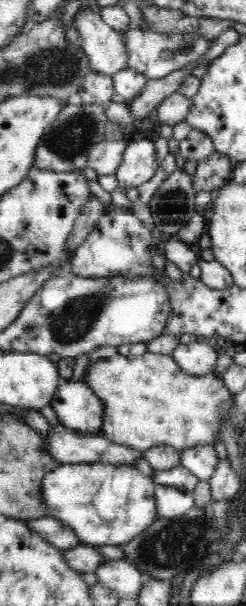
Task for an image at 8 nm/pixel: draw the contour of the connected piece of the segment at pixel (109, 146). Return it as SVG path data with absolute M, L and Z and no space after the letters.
M128 138L118 141L101 141L92 145L86 159L87 167L91 167L98 175L114 175L117 167L124 159L127 151Z

